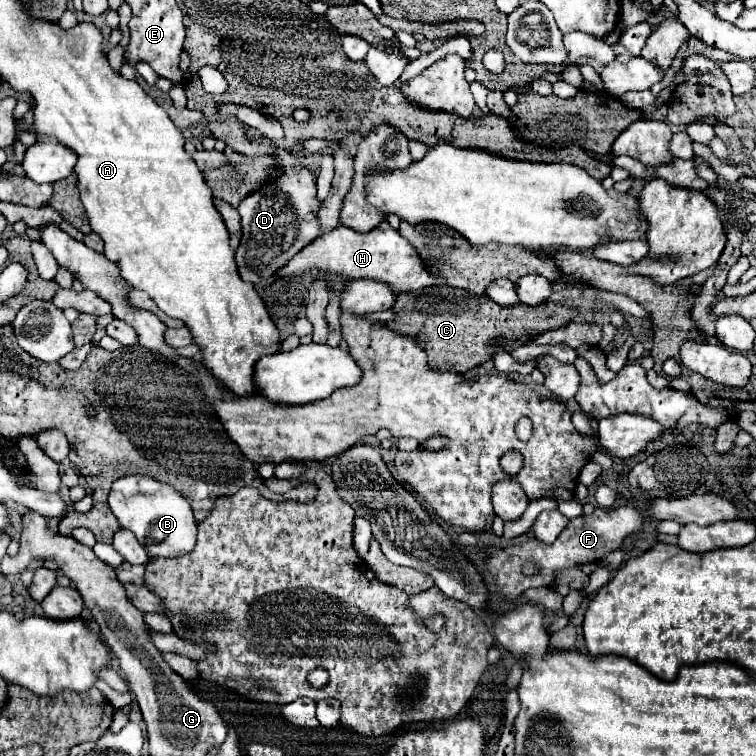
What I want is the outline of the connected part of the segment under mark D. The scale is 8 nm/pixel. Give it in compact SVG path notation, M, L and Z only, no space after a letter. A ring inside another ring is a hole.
M278 147L270 153L270 157L276 159L276 179L266 181L260 189L256 189L256 193L250 193L238 205L238 213L242 217L242 241L236 249L236 263L240 277L254 285L270 285L272 273L322 235L318 219L322 201L316 199L314 173L298 163L298 155L286 149Z

